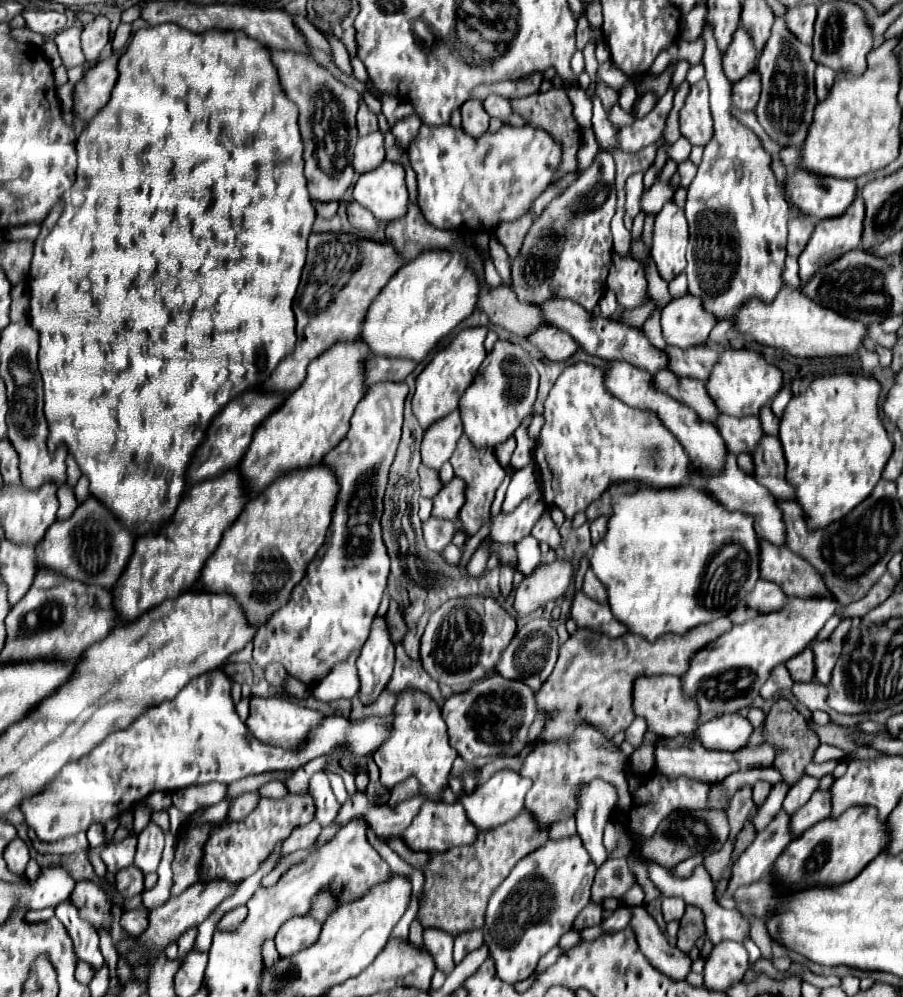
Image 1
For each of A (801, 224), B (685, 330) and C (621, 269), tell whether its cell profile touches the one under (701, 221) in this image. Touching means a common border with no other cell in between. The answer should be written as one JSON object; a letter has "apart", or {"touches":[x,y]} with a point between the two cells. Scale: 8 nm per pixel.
{"A":{"touches":[786,235]},"B":{"touches":[702,305]},"C":"apart"}

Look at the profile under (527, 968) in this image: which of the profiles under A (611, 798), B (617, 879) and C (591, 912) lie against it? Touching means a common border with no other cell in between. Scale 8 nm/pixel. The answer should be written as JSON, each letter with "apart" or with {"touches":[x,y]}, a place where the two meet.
{"A":{"touches":[586,850]},"B":{"touches":[592,883]},"C":{"touches":[578,913]}}

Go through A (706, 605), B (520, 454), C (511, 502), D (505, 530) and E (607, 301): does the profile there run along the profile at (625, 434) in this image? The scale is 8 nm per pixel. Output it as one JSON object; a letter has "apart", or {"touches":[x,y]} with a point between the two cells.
{"A":{"touches":[669,486]},"B":{"touches":[533,450]},"C":{"touches":[538,474]},"D":{"touches":[542,497]},"E":"apart"}

